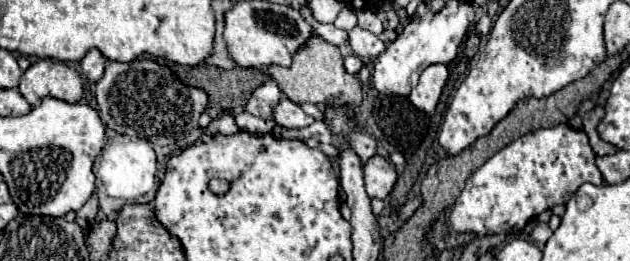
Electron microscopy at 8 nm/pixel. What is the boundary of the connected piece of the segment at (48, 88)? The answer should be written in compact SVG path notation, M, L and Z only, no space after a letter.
M57 60L33 62L19 82L19 92L31 106L39 106L45 96L65 102L79 102L83 96L83 80L77 70Z

